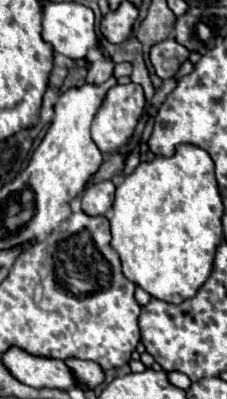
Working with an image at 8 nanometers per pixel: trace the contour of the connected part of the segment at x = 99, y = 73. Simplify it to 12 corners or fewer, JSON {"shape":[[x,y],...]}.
{"shape":[[108,56],[92,62],[88,84],[104,84],[112,76],[112,60]]}

